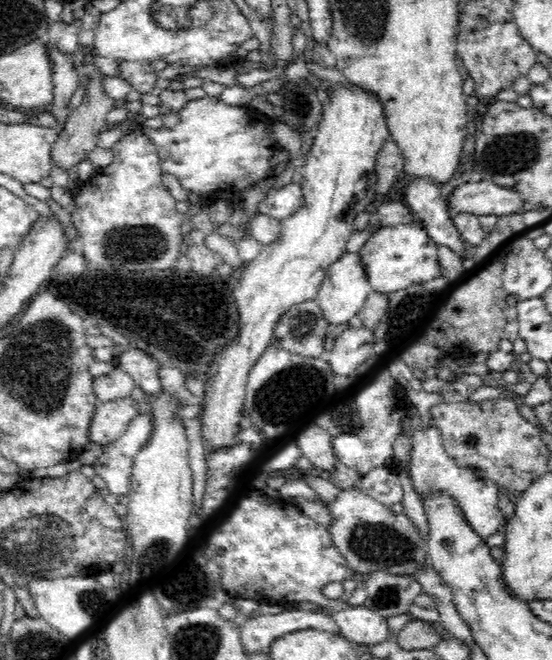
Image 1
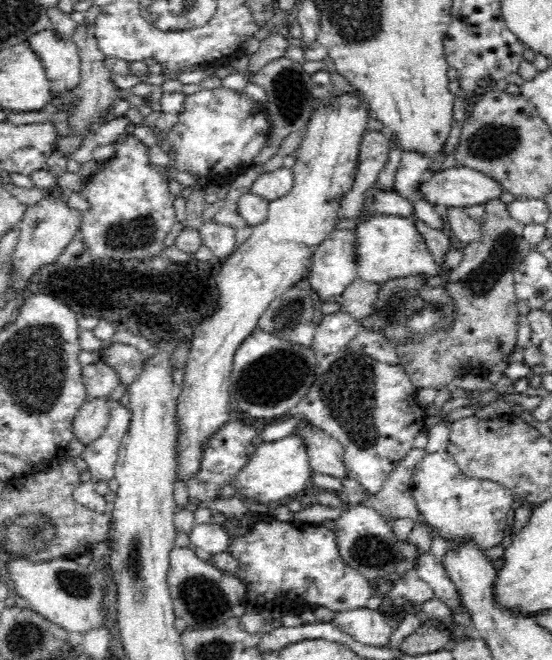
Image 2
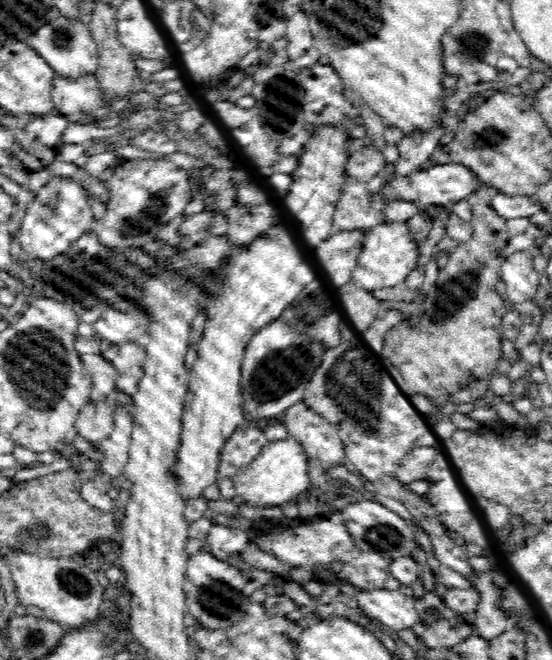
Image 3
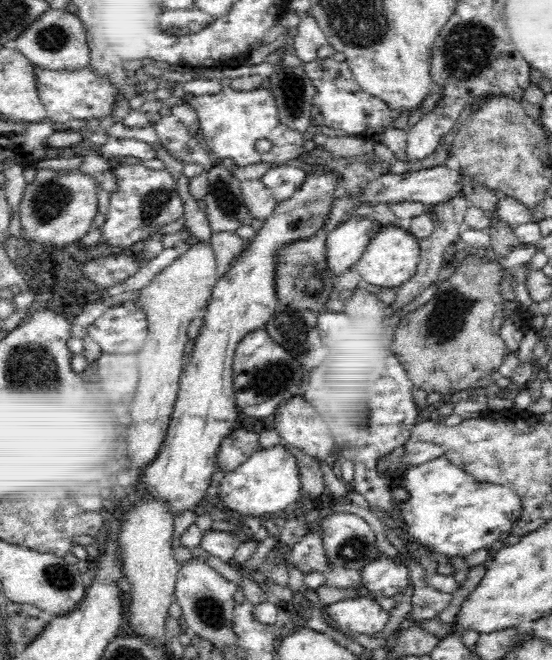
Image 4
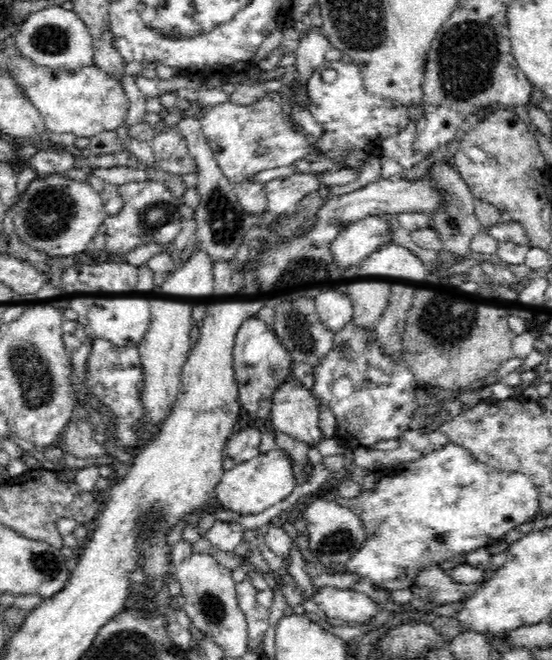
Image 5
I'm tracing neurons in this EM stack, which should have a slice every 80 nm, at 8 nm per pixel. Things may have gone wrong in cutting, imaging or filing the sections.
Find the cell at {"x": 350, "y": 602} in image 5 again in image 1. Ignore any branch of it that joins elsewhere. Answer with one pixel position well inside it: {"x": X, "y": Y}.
{"x": 360, "y": 625}

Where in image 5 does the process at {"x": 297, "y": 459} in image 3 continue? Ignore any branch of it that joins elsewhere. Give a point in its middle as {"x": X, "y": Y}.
{"x": 265, "y": 481}

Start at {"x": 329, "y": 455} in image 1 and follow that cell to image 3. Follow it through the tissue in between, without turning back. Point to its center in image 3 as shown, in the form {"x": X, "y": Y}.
{"x": 320, "y": 441}

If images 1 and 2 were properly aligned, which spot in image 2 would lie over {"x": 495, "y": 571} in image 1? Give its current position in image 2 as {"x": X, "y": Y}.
{"x": 502, "y": 578}

